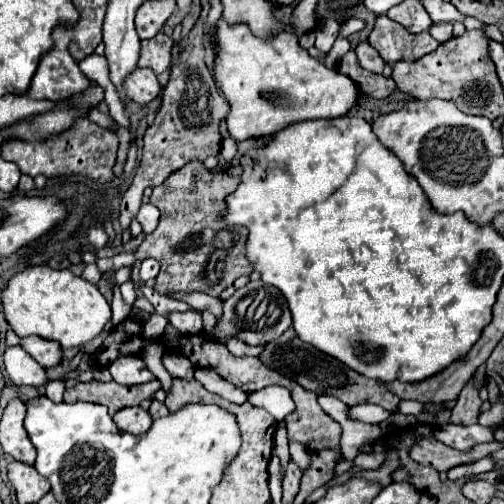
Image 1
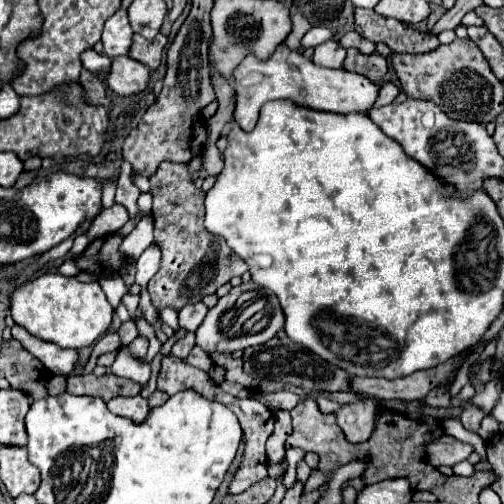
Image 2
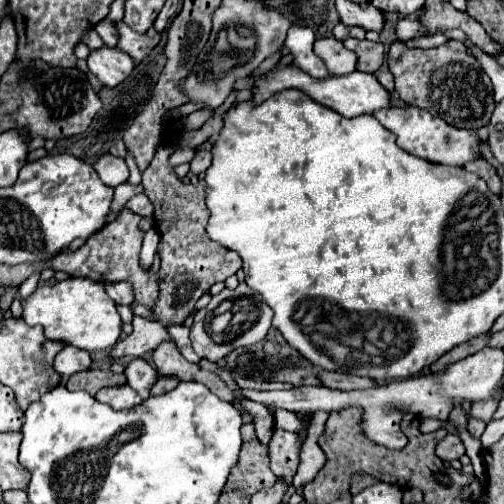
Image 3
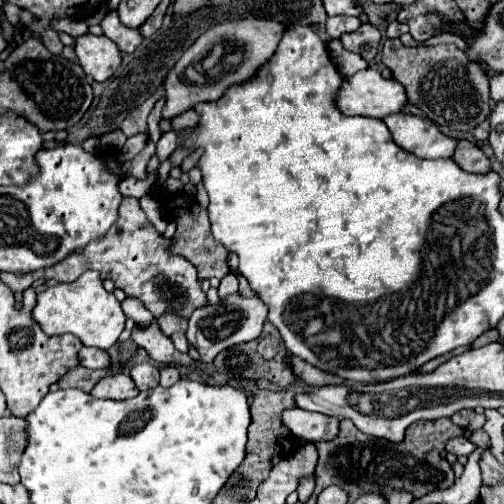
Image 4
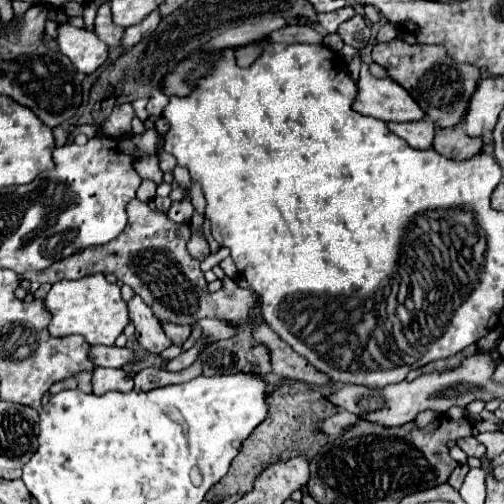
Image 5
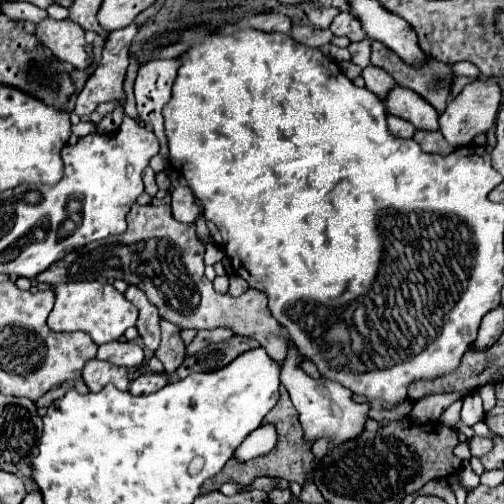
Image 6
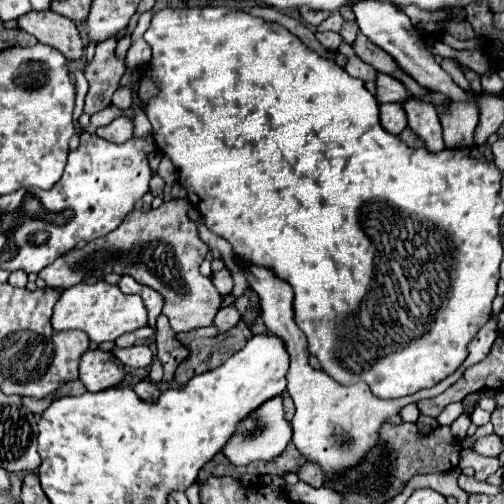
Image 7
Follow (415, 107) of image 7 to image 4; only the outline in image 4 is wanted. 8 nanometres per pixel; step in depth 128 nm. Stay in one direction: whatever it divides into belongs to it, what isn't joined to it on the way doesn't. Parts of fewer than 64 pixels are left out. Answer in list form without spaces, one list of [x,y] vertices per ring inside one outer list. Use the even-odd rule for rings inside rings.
[[[364,68],[356,72],[354,76],[348,76],[342,80],[342,88],[336,94],[336,106],[344,116],[370,116],[370,118],[384,118],[388,114],[398,114],[402,106],[406,104],[406,92],[400,88],[400,84],[390,78],[382,78],[378,70]]]

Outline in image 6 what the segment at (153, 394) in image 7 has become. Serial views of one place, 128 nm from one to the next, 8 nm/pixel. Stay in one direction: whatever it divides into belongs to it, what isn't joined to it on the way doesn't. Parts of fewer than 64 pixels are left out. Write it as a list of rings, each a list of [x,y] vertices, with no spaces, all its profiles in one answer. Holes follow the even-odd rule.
[[[144,372],[140,374],[132,384],[130,384],[130,392],[134,396],[142,396],[142,394],[152,394],[160,388],[164,388],[170,382],[170,378],[166,374],[156,374],[156,372]]]

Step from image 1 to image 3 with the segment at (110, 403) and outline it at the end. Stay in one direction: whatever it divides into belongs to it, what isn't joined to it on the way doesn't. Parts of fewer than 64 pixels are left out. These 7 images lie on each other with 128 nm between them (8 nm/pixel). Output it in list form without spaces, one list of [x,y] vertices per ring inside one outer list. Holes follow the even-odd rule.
[[[86,370],[86,372],[78,372],[78,374],[70,376],[70,380],[66,382],[66,388],[68,390],[84,390],[94,396],[100,388],[120,386],[120,384],[126,384],[124,374],[114,374],[110,370]]]

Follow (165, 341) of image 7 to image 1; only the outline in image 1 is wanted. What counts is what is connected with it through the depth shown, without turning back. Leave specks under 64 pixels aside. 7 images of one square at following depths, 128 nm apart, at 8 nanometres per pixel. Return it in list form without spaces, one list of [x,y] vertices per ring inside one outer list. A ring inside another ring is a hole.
[[[190,162],[152,190],[150,204],[154,204],[162,216],[158,228],[138,246],[138,254],[160,260],[162,268],[154,290],[162,296],[194,290],[220,296],[220,292],[232,286],[238,276],[252,274],[254,268],[252,262],[246,260],[244,248],[248,230],[222,224],[224,200],[238,188],[238,184],[240,178],[228,176],[226,172],[210,172],[202,162]]]

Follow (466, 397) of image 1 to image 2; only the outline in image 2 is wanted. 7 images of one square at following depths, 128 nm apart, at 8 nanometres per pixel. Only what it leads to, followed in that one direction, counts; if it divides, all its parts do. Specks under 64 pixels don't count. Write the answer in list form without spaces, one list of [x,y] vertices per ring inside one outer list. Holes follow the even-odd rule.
[[[468,400],[468,402],[462,406],[460,422],[462,422],[462,426],[464,426],[466,430],[476,432],[476,430],[480,428],[480,422],[482,422],[484,416],[486,416],[486,414],[484,414],[476,404],[472,404],[472,400]]]

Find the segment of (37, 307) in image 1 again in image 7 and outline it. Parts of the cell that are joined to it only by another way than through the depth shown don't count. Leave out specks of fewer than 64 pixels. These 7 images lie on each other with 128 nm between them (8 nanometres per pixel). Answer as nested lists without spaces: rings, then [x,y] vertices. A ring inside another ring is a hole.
[[[104,280],[96,284],[76,284],[66,288],[54,306],[52,326],[56,330],[84,330],[96,344],[114,342],[118,336],[146,326],[146,308],[140,296],[126,296],[118,286]]]

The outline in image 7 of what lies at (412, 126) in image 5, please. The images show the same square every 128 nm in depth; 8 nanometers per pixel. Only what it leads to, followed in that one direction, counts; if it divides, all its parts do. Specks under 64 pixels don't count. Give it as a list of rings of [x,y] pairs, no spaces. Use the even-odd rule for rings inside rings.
[[[382,104],[380,106],[380,122],[384,130],[392,134],[400,134],[408,124],[406,124],[406,112],[402,110],[400,104]]]

